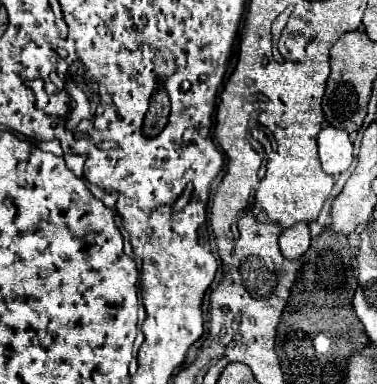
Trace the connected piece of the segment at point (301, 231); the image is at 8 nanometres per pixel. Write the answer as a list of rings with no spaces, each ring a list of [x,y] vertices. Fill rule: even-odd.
[[[295,223],[291,229],[285,229],[279,237],[279,247],[283,257],[287,259],[299,259],[309,249],[309,227],[307,223]]]

